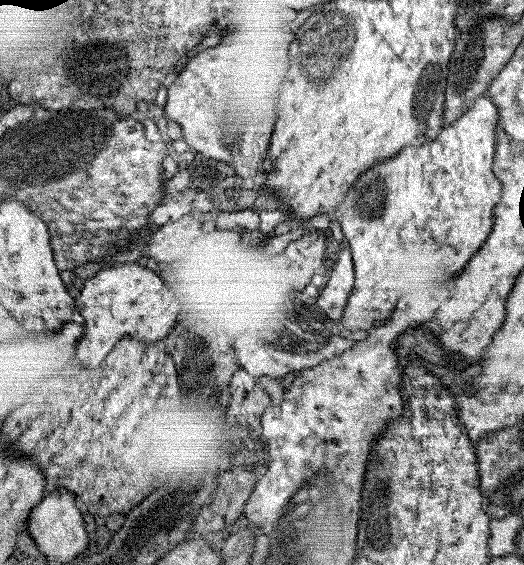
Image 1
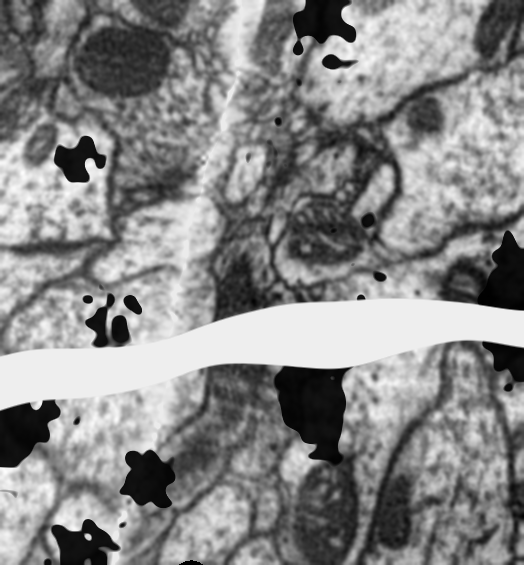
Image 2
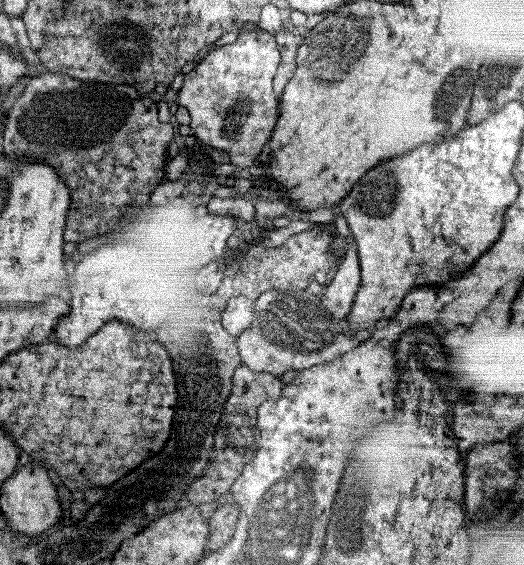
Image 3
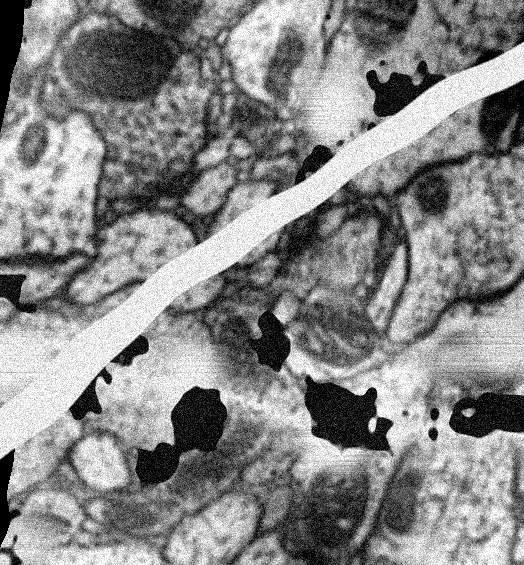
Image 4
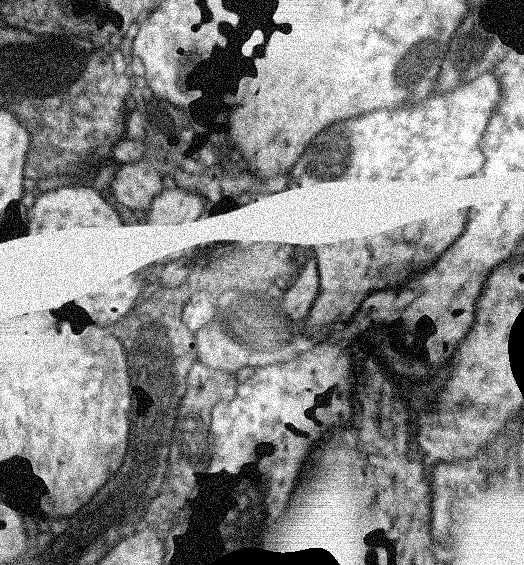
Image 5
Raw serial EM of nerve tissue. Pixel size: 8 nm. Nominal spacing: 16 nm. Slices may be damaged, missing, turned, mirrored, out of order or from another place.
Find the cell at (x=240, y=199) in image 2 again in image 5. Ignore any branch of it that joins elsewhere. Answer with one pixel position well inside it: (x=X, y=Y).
(x=174, y=219)

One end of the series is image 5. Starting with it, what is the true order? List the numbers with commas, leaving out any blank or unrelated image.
5, 3, 1, 4, 2

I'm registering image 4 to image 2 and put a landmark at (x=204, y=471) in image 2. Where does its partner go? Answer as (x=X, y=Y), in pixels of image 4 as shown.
(x=213, y=483)

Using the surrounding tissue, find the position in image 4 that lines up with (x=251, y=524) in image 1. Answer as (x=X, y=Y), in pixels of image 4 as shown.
(x=294, y=482)

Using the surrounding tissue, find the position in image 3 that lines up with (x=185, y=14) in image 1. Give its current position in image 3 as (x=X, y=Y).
(x=208, y=7)

